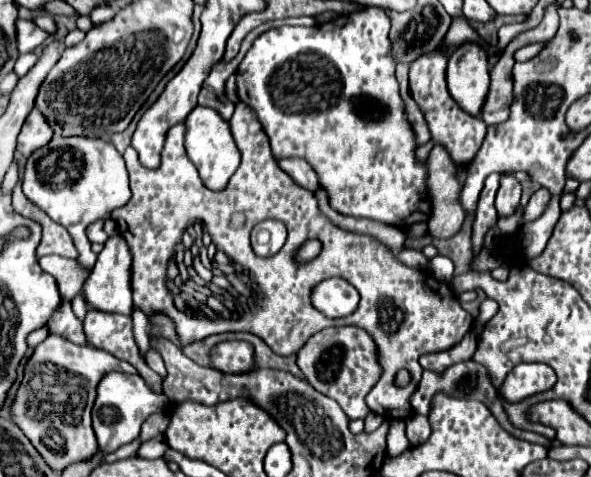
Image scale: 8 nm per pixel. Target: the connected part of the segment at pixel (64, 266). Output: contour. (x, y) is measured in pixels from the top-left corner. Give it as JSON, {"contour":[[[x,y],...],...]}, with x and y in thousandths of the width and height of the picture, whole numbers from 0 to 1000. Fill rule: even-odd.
{"contour":[[[74,537],[64,545],[64,553],[74,570],[95,583],[105,629],[122,629],[139,608],[146,574],[132,562],[132,549],[102,537]]]}

